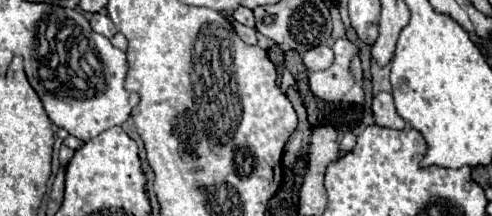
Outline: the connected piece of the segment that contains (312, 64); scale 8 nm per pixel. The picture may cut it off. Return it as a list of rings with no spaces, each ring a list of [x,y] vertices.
[[[320,44],[320,46],[314,46],[310,48],[306,54],[304,54],[304,64],[310,72],[316,72],[316,70],[326,70],[328,66],[332,66],[332,50],[326,46],[326,44]]]

